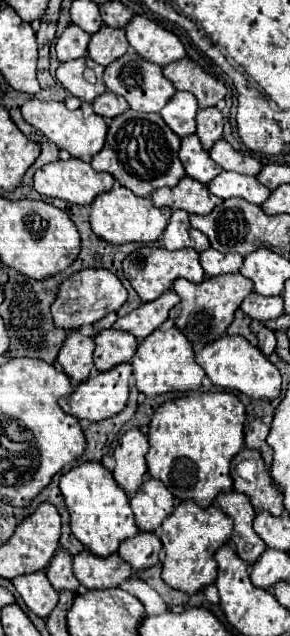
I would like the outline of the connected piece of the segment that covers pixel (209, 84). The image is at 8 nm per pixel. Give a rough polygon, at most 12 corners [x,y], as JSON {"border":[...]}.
{"border":[[190,58],[164,66],[176,90],[200,108],[226,98],[226,86]]}

